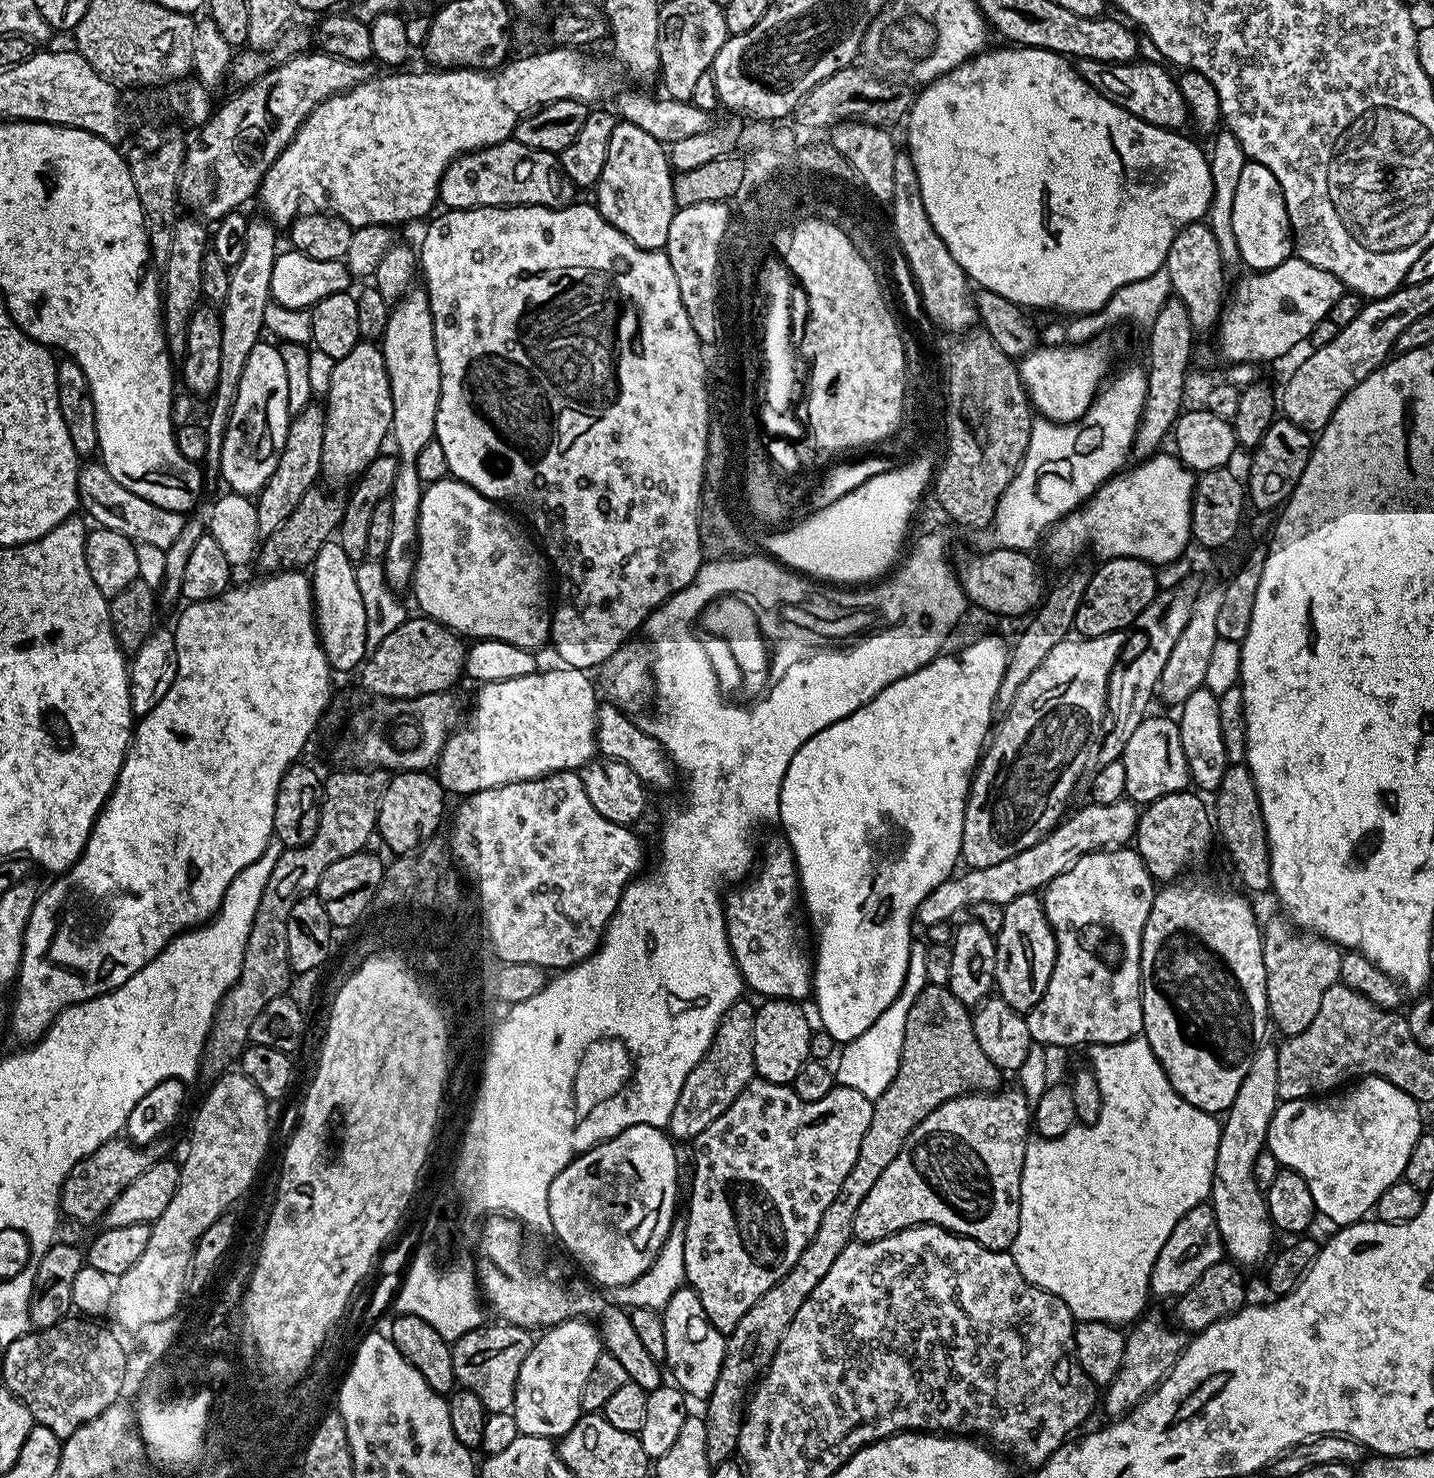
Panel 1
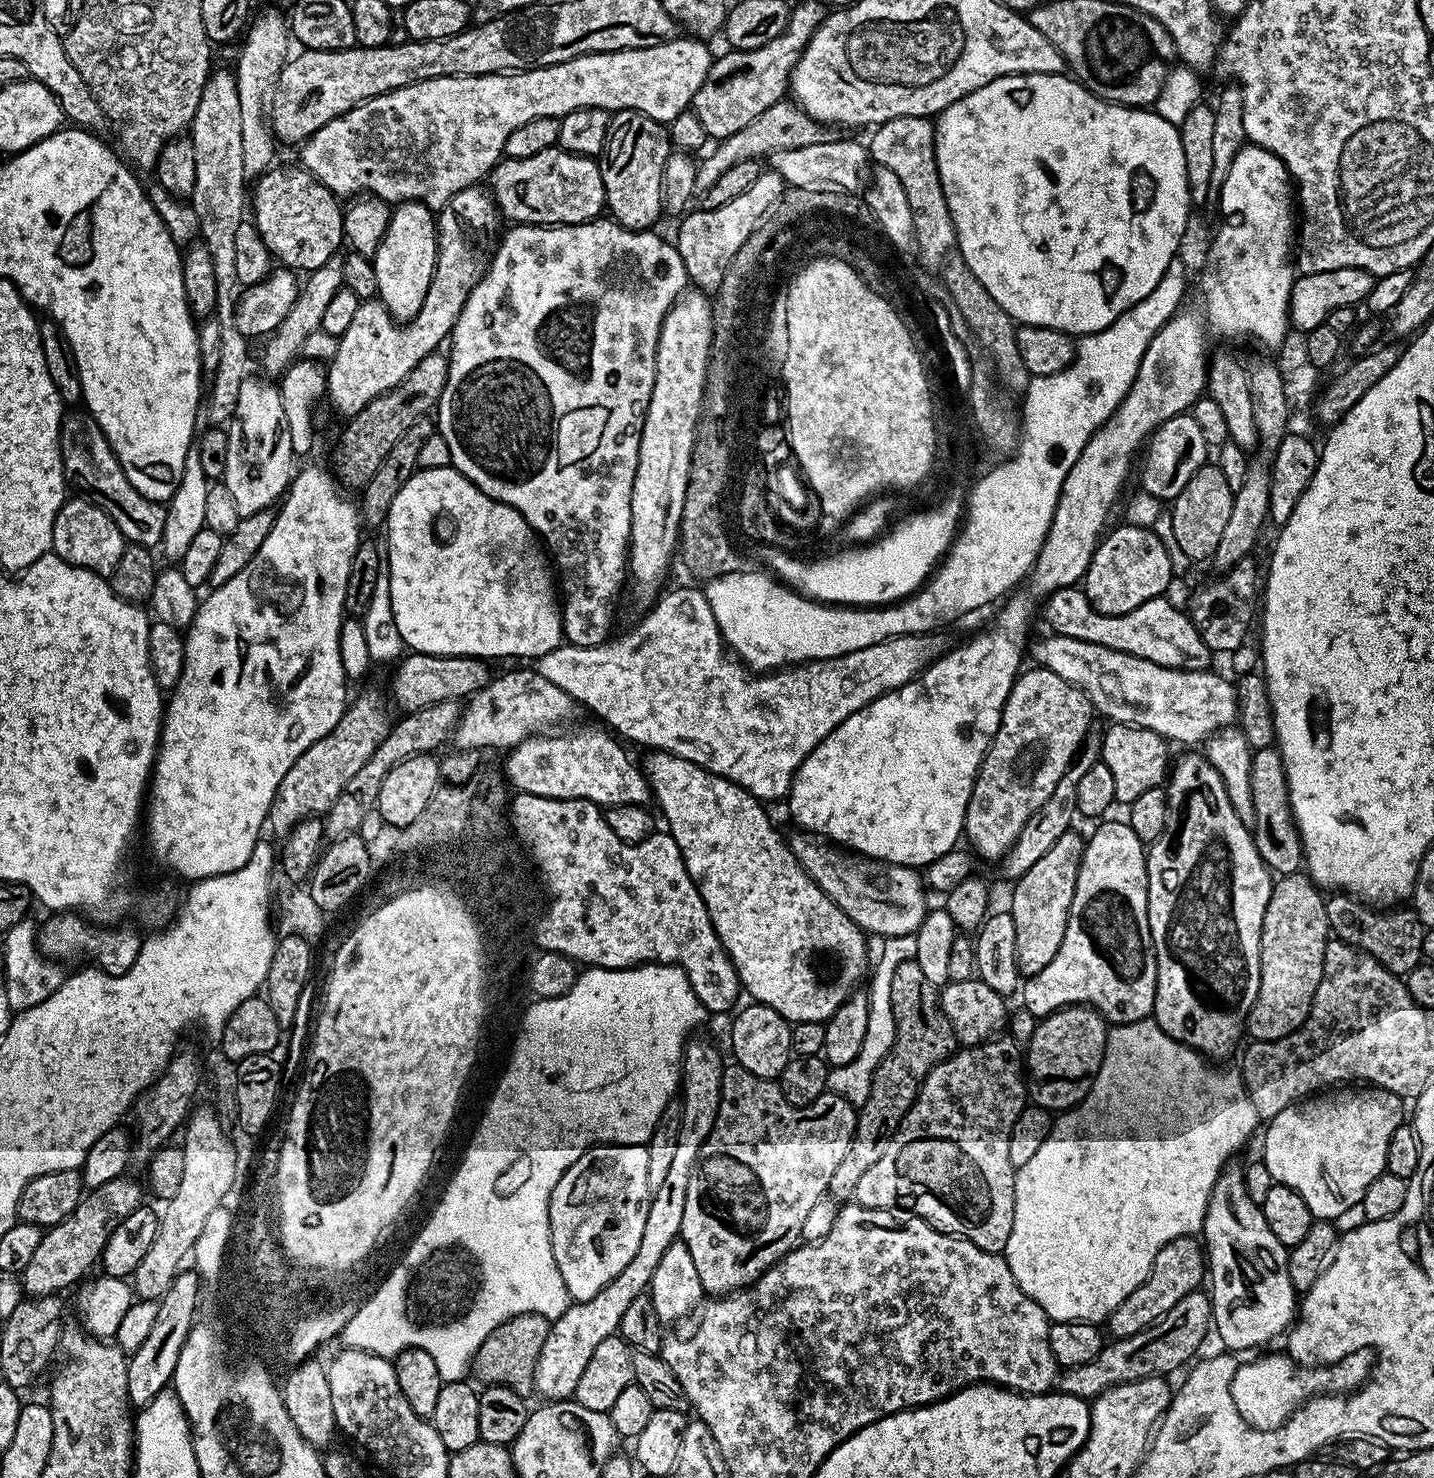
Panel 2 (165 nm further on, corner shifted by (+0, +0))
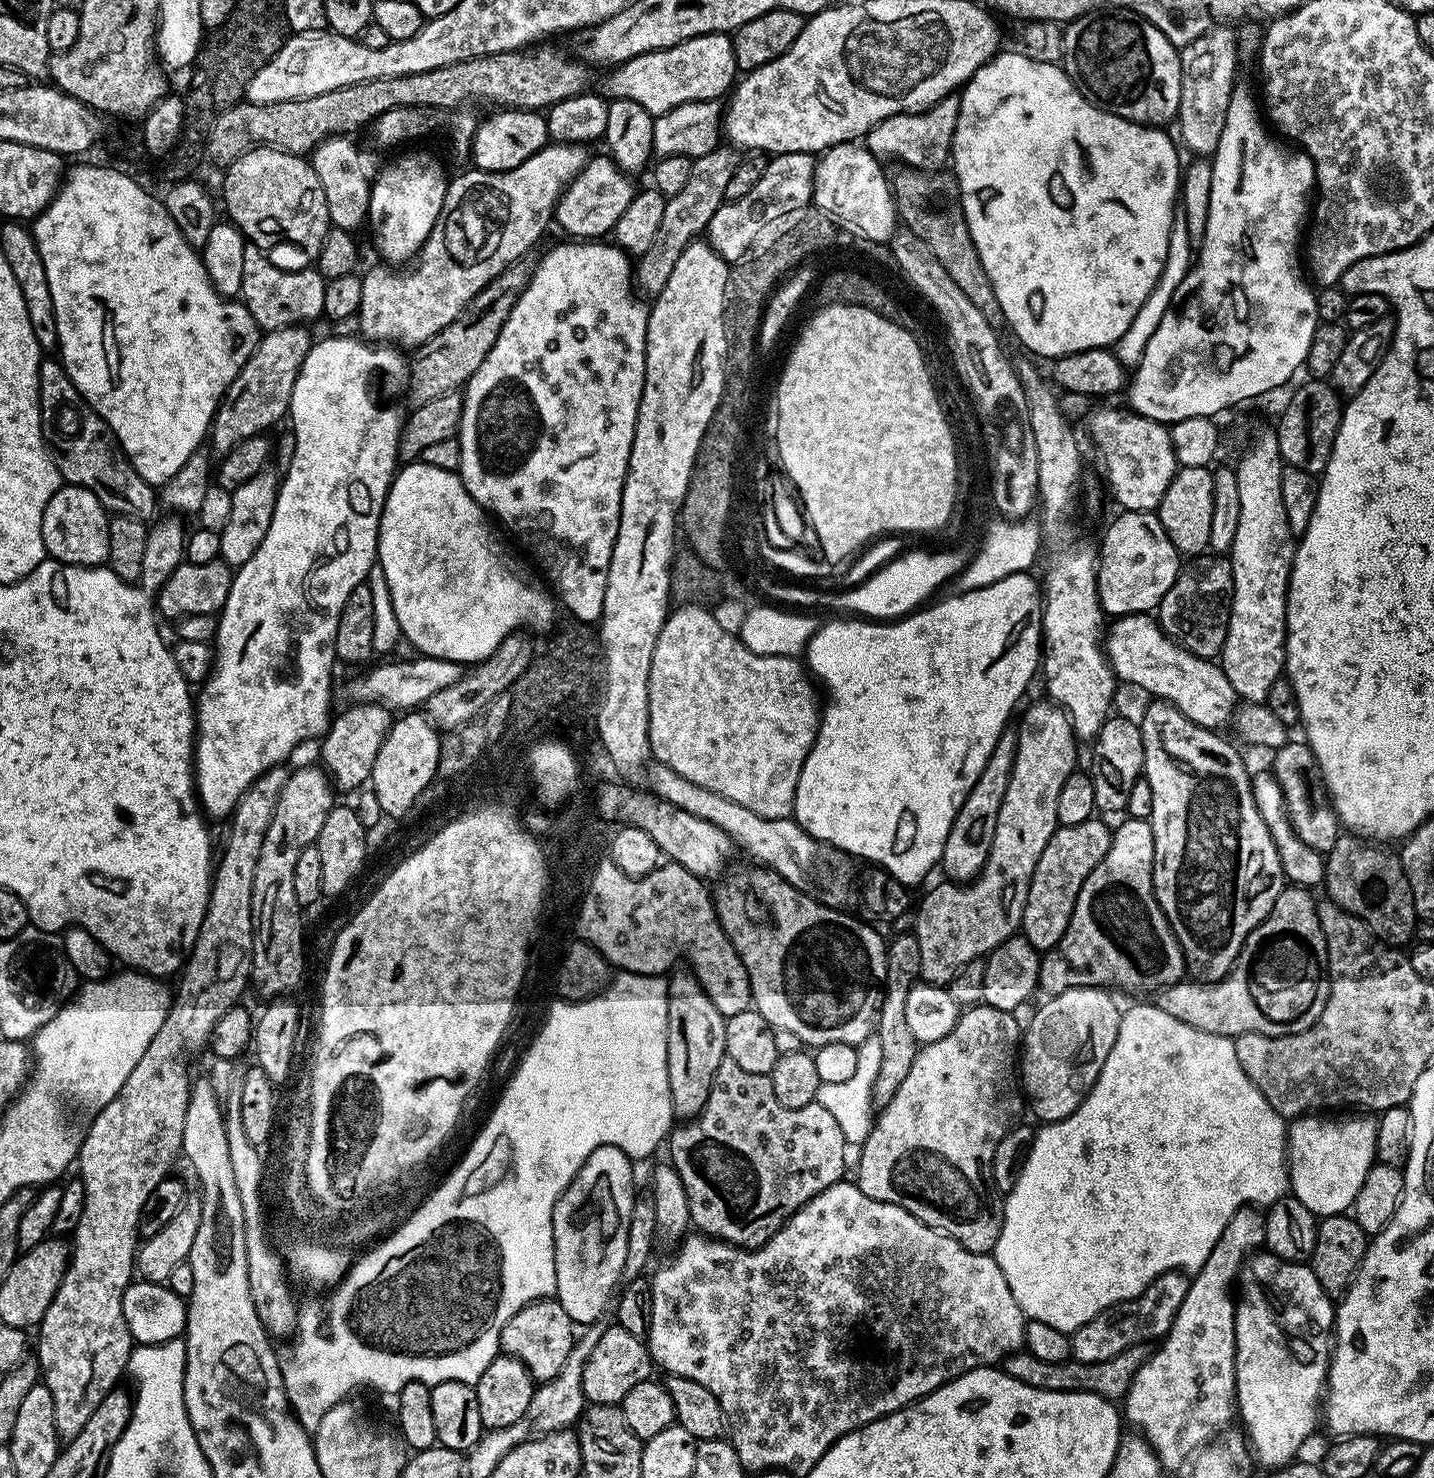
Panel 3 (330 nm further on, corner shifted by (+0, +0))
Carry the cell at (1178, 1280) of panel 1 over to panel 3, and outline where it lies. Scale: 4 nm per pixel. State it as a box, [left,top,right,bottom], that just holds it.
[1071,1270,1189,1364]

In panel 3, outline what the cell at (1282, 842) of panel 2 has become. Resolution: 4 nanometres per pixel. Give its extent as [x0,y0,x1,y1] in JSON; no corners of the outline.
[1270,738,1342,854]

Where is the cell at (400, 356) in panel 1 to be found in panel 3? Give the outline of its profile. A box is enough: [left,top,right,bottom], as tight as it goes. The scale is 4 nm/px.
[367,152,449,266]

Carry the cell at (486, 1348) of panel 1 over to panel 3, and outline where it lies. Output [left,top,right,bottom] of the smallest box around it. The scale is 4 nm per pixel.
[500,1300,574,1382]

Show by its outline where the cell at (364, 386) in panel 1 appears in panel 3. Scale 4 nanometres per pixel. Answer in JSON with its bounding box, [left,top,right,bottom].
[360,142,590,350]

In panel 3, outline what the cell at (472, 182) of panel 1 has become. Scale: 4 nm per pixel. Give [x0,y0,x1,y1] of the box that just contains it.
[555,155,634,237]

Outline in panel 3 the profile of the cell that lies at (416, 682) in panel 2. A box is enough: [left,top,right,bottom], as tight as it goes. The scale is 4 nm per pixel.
[321,703,394,791]

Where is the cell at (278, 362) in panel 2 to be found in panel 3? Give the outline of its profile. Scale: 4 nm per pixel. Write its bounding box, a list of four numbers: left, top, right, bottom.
[210,326,314,458]

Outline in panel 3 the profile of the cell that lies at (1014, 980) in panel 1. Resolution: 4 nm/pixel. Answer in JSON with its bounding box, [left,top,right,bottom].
[1020,818,1113,952]

